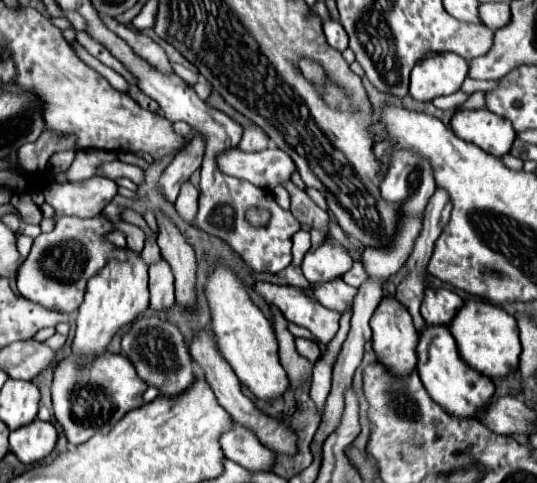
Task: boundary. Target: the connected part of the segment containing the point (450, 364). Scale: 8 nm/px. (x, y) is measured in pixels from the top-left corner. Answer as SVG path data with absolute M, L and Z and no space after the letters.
M425 327L417 345L417 357L419 357L417 373L431 399L439 403L449 415L455 415L459 419L477 419L477 415L491 403L495 387L489 377L471 371L471 367L465 365L457 355L459 355L457 345L449 329Z

